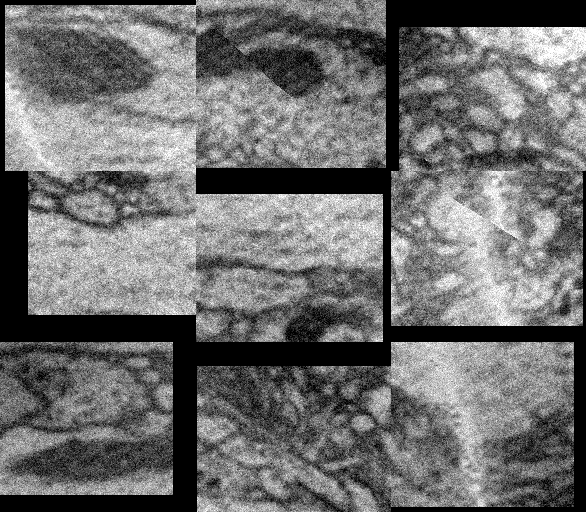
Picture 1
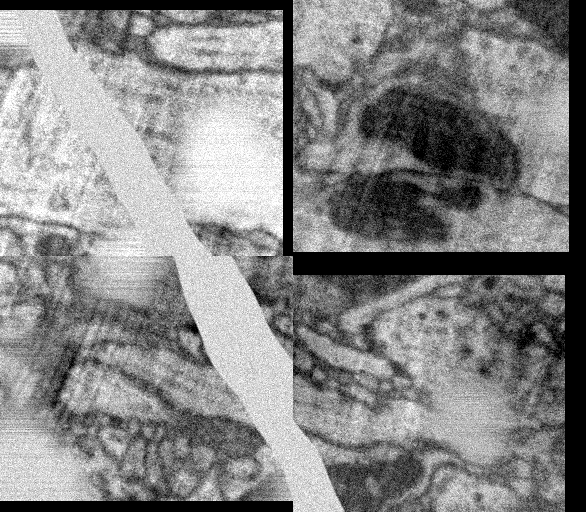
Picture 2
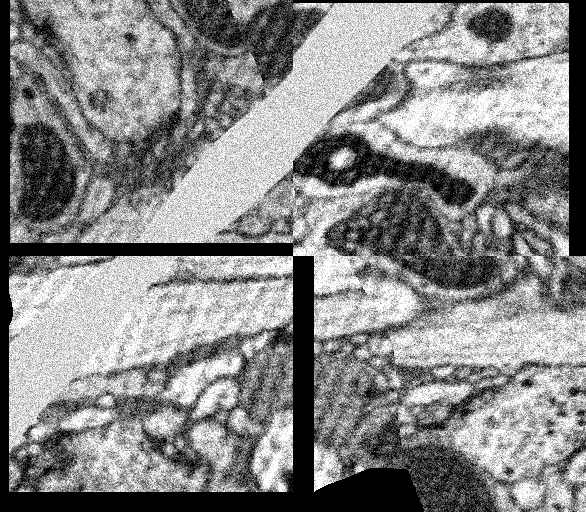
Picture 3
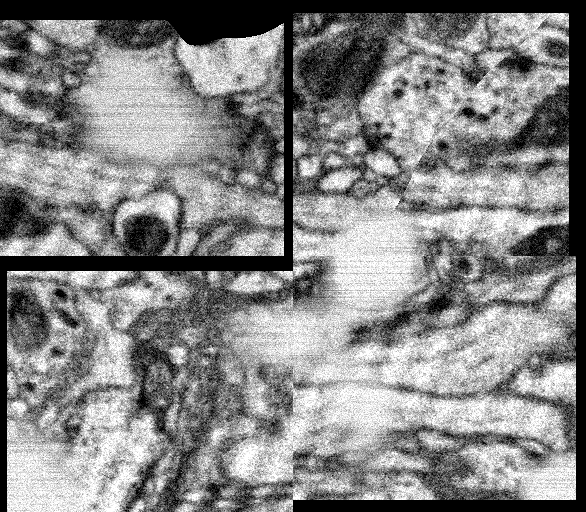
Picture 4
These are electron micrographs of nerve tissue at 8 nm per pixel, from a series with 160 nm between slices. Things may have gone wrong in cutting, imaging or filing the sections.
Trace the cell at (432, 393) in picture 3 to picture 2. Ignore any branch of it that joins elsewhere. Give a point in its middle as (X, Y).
(335, 356)

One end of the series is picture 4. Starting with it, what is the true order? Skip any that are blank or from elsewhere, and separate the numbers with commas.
4, 3, 2, 1

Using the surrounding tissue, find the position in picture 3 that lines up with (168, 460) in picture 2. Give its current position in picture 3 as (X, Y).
(285, 220)

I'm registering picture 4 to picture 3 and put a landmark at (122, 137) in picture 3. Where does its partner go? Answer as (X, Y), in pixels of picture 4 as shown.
(116, 337)

